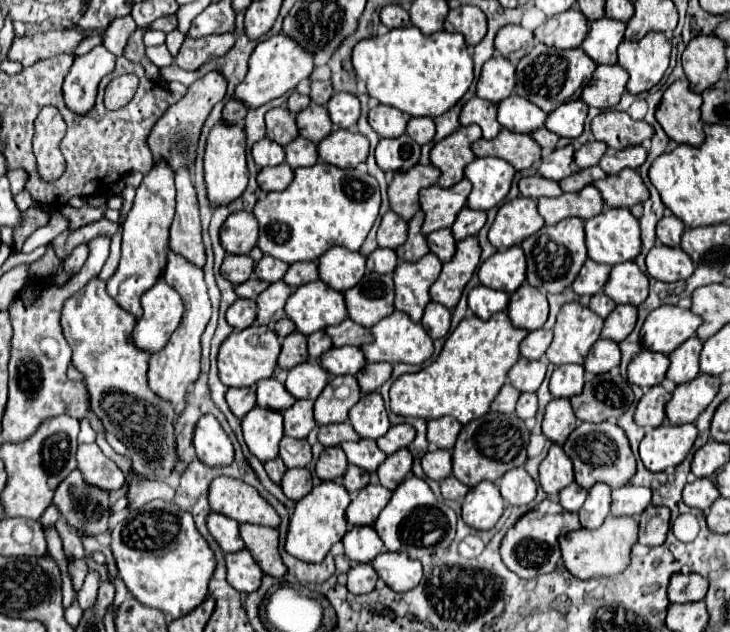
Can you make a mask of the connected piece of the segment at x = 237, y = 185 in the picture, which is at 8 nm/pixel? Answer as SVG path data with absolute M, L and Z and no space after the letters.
M218 122L206 142L204 152L204 182L206 196L212 208L228 206L236 198L240 198L248 186L248 170L246 170L246 138L240 126L224 126Z

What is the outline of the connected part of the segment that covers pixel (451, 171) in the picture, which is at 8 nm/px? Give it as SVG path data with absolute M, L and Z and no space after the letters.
M470 124L436 142L430 152L430 162L440 170L438 186L450 188L464 178L464 166L476 158L470 150L470 144L480 136L480 126Z

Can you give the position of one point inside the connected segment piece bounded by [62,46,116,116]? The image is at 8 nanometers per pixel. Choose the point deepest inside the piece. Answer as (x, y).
(80, 86)

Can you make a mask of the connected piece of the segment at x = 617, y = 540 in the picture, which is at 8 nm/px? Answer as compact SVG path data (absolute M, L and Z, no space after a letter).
M608 516L596 530L580 528L576 532L562 534L558 540L562 548L562 560L576 578L588 580L594 576L614 576L620 574L630 562L630 548L638 540L638 522L630 516Z

